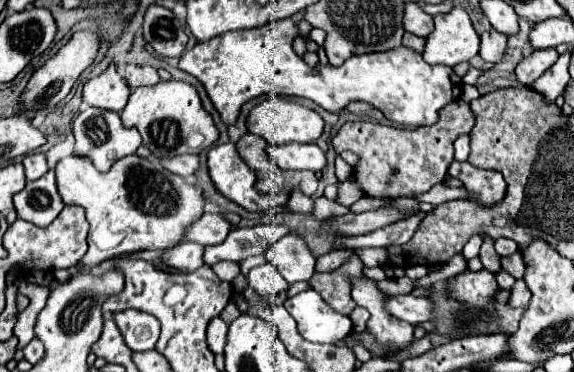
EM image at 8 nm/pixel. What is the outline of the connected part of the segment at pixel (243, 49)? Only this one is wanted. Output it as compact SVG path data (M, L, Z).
M290 18L270 22L262 28L226 32L210 42L196 44L180 58L178 68L204 84L226 126L232 126L238 120L240 108L260 94L308 98L334 114L340 114L350 102L364 100L392 122L428 126L438 120L438 110L454 102L462 92L462 78L456 76L450 66L432 66L424 62L422 54L404 46L388 52L356 54L342 66L316 64L312 68L292 50L296 34L296 24Z

